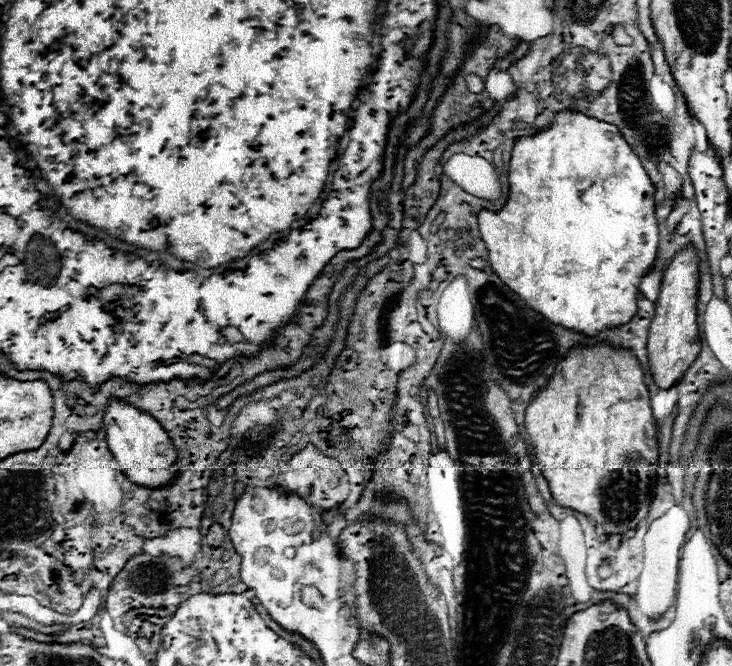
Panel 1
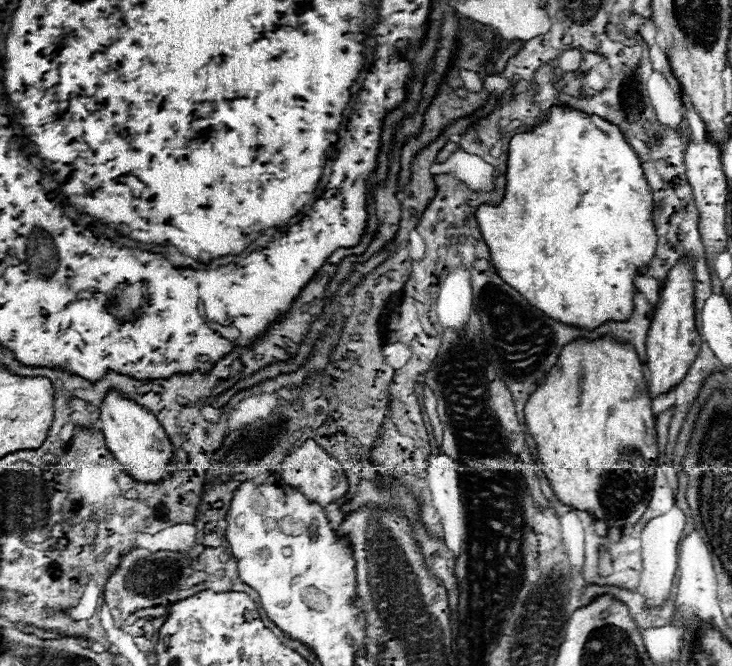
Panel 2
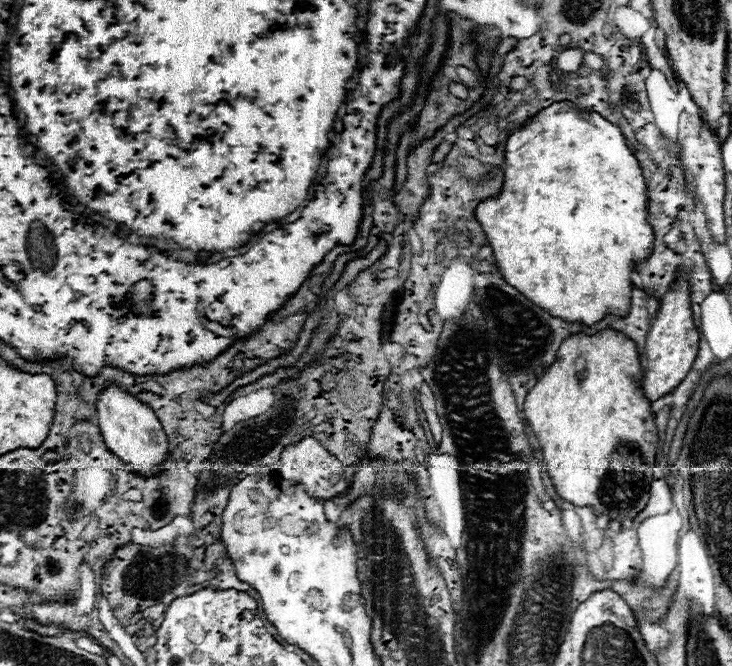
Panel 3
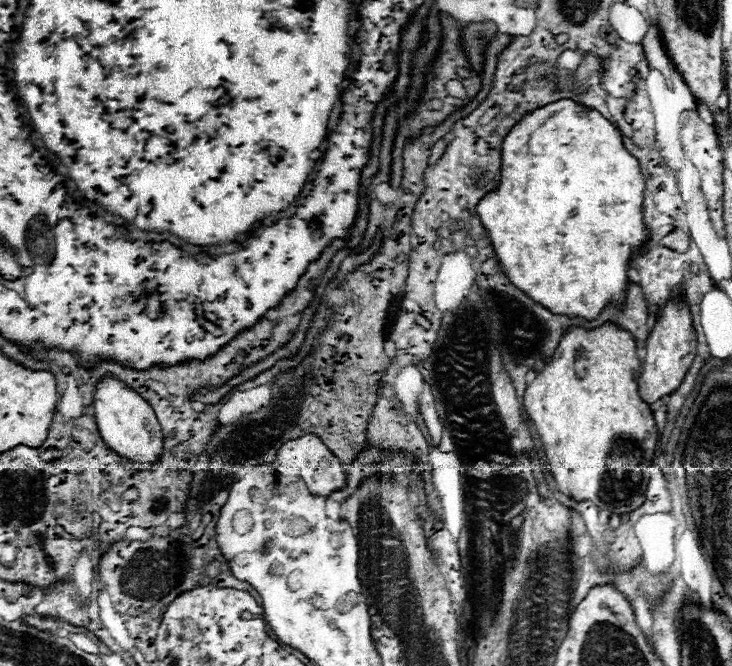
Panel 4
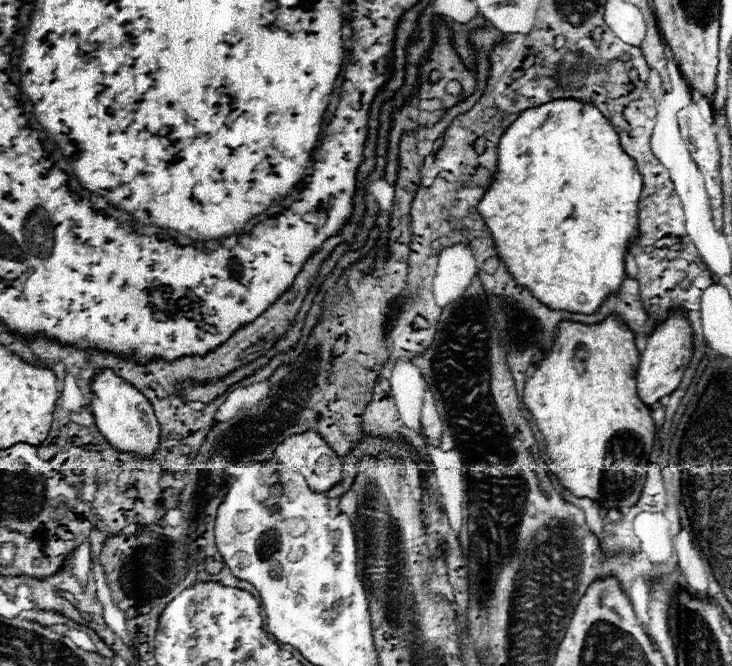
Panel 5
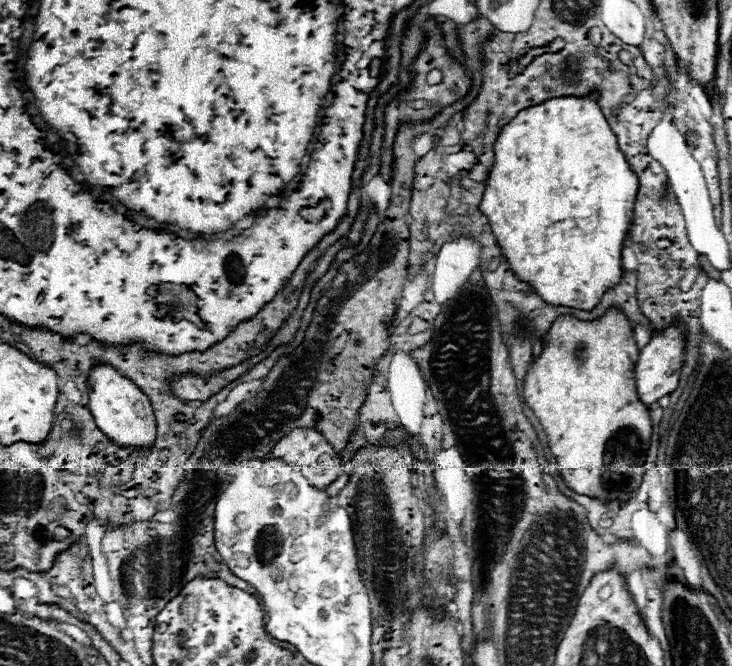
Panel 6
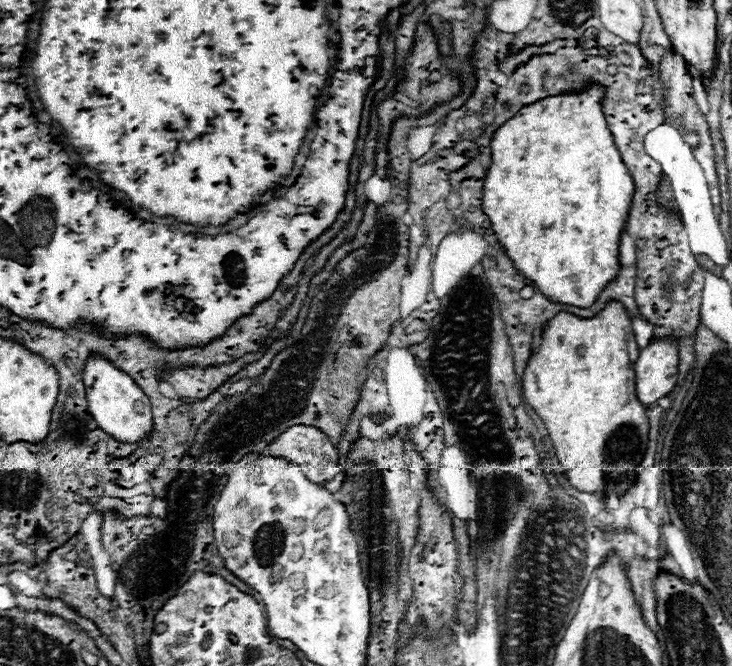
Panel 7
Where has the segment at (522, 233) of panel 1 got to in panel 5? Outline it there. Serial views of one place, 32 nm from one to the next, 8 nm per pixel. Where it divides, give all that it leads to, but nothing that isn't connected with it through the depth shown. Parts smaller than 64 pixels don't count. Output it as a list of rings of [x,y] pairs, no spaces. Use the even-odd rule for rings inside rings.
[[[558,98],[558,100],[546,102],[542,106],[528,108],[524,112],[520,112],[520,116],[500,136],[496,174],[492,178],[490,188],[486,190],[484,198],[478,204],[478,212],[484,216],[490,232],[492,232],[492,238],[496,242],[498,254],[518,284],[526,286],[538,300],[542,300],[542,304],[546,304],[554,310],[592,314],[598,310],[598,306],[610,292],[616,292],[620,288],[620,284],[626,276],[624,252],[628,248],[628,242],[632,242],[636,236],[636,226],[638,226],[636,214],[638,214],[640,190],[642,190],[642,176],[636,172],[630,156],[620,148],[620,138],[614,132],[614,128],[610,126],[610,122],[602,116],[602,112],[590,102],[582,102],[582,100],[574,100],[574,98]]]

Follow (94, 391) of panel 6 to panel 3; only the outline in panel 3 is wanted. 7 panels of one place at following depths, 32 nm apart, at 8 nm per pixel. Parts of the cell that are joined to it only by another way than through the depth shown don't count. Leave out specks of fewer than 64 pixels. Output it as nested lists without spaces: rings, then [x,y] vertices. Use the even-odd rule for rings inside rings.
[[[108,384],[96,400],[96,418],[106,446],[134,472],[154,474],[162,468],[168,454],[166,434],[162,432],[162,426],[152,408],[140,402],[134,394],[122,390],[118,384]]]

